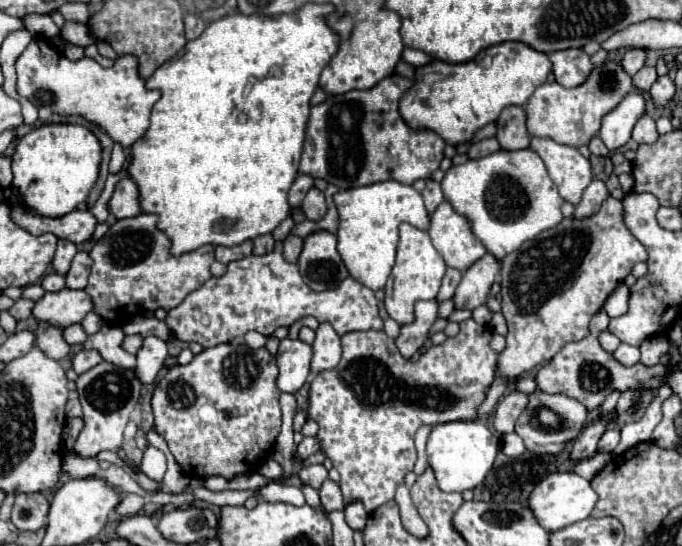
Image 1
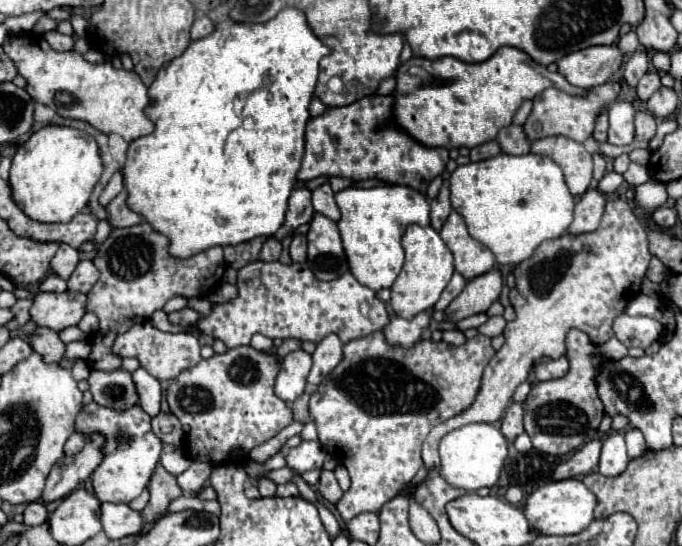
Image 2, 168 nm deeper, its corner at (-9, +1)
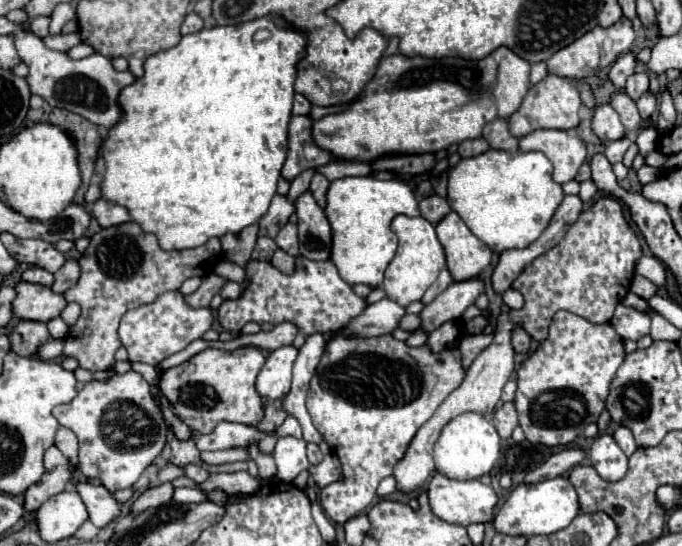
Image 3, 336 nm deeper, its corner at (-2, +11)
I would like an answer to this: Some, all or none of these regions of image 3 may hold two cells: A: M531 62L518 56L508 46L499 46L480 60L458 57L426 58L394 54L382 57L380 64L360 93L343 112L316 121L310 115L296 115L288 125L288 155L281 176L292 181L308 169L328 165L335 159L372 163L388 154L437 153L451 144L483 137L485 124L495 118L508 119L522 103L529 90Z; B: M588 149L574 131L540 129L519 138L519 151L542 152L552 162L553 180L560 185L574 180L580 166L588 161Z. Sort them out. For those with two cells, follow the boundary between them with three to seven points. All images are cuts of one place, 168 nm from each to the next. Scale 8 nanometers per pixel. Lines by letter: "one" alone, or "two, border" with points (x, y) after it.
A: two, border (314, 121), (311, 126), (313, 140), (335, 158)
B: one

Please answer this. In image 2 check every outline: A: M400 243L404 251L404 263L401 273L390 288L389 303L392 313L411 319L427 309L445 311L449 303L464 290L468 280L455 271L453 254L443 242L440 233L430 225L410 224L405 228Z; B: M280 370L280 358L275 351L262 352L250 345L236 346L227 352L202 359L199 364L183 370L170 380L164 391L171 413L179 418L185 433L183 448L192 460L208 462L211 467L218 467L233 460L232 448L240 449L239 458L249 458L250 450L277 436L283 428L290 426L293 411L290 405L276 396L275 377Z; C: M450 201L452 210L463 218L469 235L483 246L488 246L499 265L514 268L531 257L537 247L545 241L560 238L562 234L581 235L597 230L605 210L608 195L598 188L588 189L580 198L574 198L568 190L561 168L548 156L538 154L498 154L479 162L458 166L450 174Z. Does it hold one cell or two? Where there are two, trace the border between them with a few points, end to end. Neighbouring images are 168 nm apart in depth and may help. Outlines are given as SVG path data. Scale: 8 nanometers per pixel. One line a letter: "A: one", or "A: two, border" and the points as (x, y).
A: two, border (455, 271), (442, 290), (432, 308)
B: one
C: two, border (577, 198), (573, 206), (572, 220), (565, 230), (566, 232)

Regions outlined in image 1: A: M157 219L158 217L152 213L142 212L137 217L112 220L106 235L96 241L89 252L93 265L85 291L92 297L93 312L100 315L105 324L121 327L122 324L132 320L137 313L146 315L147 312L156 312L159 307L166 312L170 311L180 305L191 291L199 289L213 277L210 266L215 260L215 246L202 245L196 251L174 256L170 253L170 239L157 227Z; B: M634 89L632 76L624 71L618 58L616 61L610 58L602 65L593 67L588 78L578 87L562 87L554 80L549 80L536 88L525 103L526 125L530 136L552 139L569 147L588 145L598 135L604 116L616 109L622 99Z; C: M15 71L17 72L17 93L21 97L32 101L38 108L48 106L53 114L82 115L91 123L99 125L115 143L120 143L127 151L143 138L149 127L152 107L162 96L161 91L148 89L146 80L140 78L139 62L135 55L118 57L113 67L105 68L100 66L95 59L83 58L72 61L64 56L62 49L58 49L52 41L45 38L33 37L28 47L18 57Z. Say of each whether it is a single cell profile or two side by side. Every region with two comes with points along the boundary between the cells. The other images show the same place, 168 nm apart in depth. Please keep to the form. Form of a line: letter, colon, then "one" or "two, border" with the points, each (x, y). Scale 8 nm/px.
A: one
B: one
C: one

